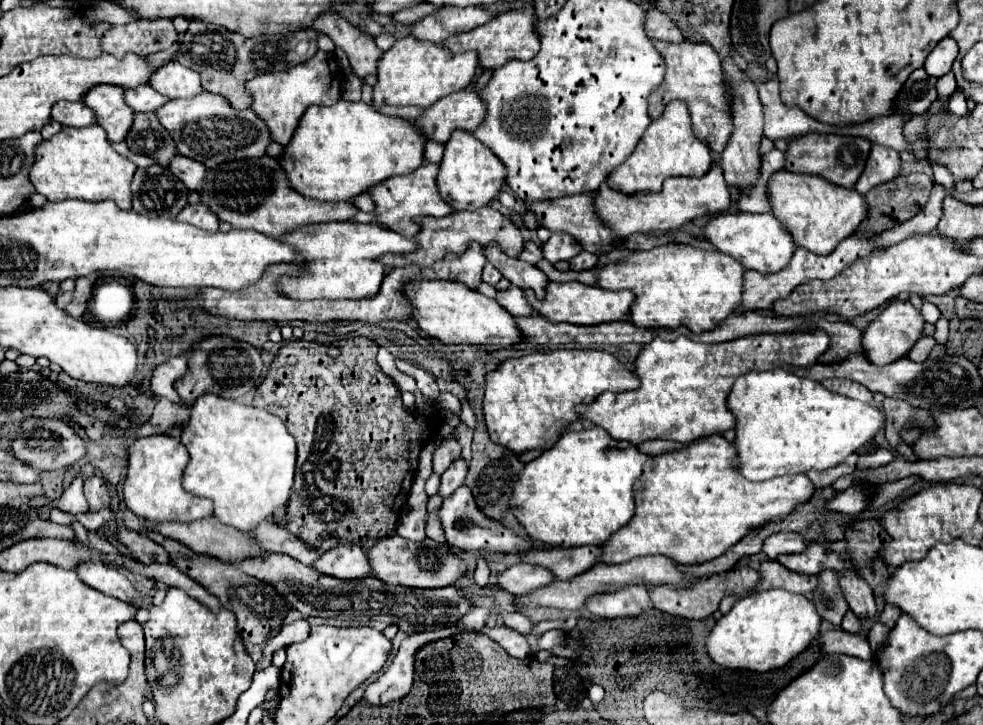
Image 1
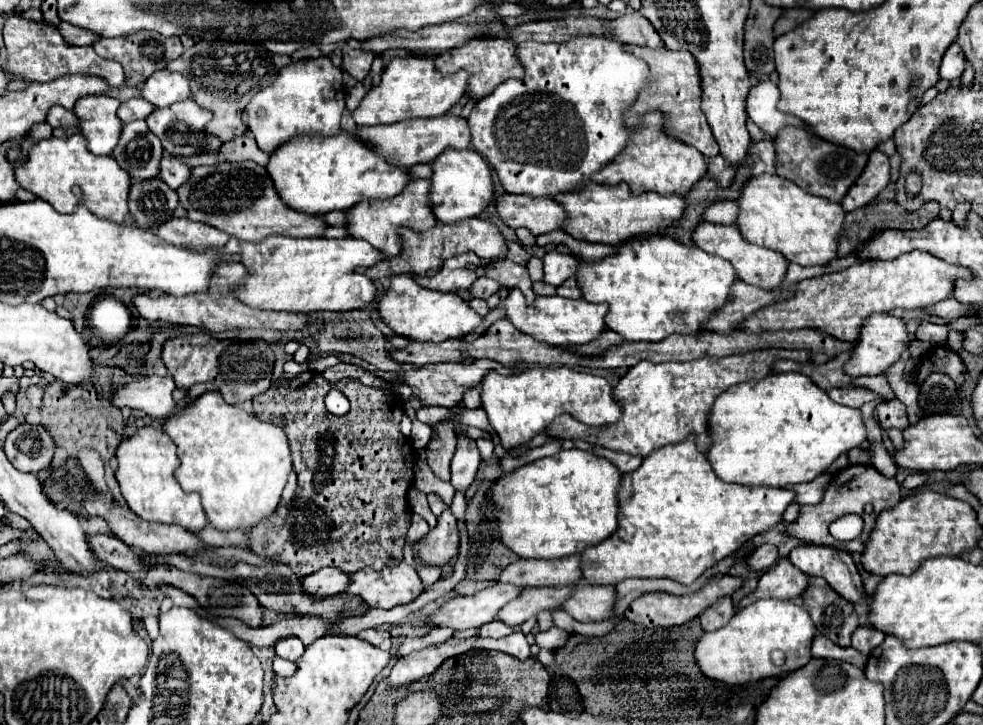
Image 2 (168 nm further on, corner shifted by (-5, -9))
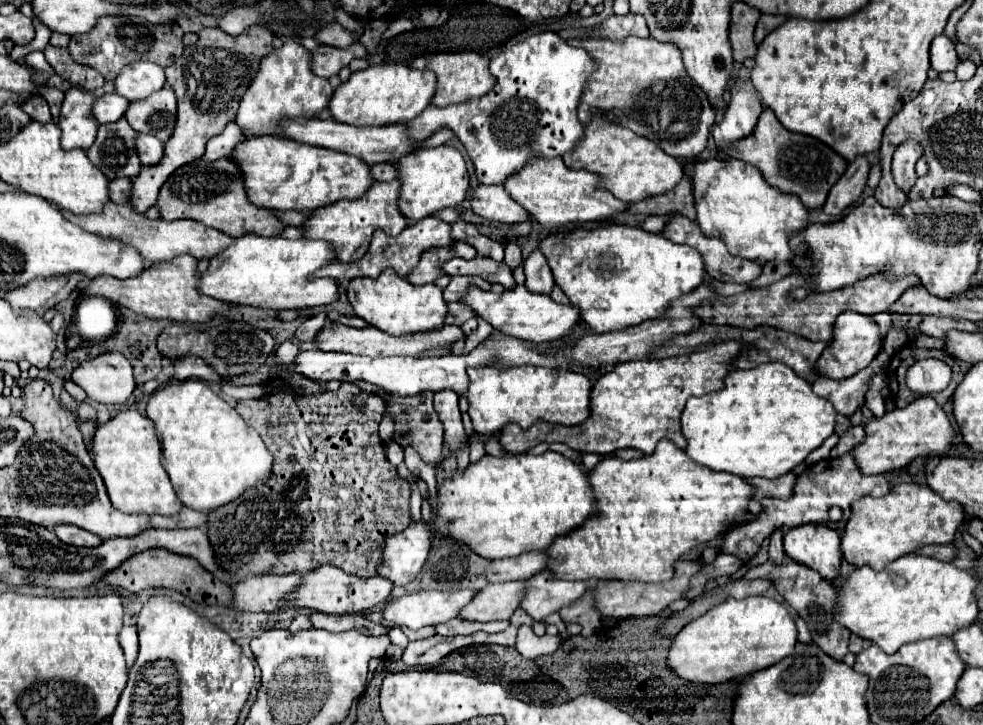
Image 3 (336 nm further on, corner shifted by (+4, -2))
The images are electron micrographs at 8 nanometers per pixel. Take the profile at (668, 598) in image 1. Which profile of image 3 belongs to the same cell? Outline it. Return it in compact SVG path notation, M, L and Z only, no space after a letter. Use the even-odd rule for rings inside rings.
M679 560L675 564L675 578L667 580L667 582L659 582L659 584L651 584L651 582L621 582L621 580L611 580L611 582L603 582L597 586L597 594L595 594L595 604L601 612L601 616L611 616L611 618L629 618L629 616L657 616L661 610L665 610L671 602L685 598L685 594L691 588L691 578L703 568L703 564L699 562L683 562Z

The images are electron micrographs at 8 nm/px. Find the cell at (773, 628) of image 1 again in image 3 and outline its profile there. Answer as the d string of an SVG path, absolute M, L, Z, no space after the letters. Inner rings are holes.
M749 596L745 600L727 598L711 612L689 622L671 646L667 662L691 682L721 684L739 676L753 674L787 658L797 644L797 626L789 610L767 596Z

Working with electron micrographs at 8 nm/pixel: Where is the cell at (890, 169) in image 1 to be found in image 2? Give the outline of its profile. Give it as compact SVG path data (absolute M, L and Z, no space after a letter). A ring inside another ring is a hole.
M872 151L864 173L856 179L856 185L848 189L844 201L840 203L846 213L868 205L890 181L890 163L888 155L882 151Z

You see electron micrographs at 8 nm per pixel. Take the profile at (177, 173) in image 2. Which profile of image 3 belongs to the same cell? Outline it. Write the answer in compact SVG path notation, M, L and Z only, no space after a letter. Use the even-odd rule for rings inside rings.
M139 134L139 158L143 166L155 166L163 158L163 142L159 142L155 136L149 134Z

